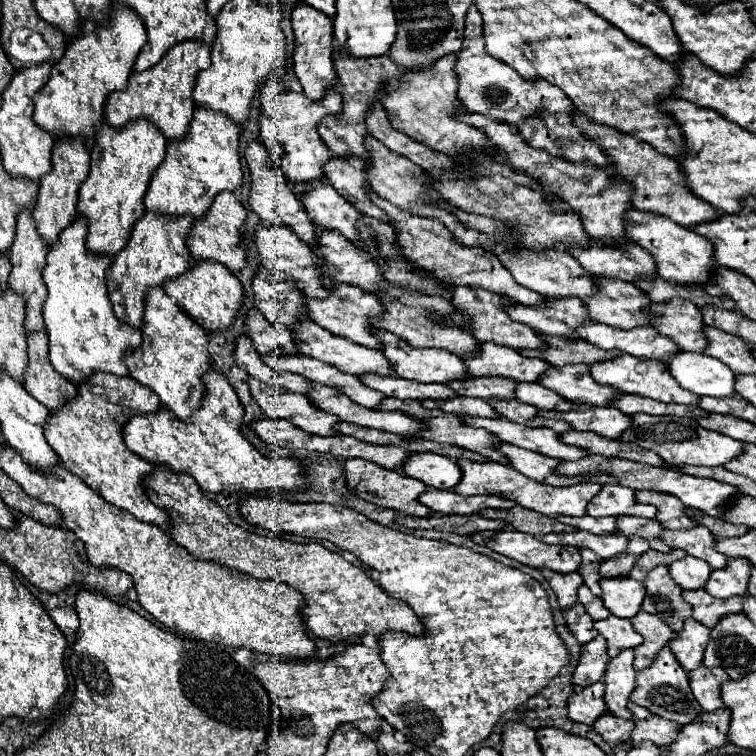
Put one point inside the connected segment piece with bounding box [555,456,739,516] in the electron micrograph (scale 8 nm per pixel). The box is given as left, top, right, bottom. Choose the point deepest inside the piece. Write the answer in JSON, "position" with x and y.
{"position":[709,496]}

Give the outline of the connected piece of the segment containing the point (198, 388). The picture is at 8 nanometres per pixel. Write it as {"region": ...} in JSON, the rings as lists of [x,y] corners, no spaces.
{"region":[[[149,286],[141,336],[141,346],[137,346],[135,350],[127,350],[123,356],[129,374],[137,382],[149,386],[161,398],[163,406],[175,412],[181,420],[187,420],[191,412],[201,406],[201,398],[205,394],[201,374],[205,374],[211,366],[207,332],[199,328],[197,322],[193,322],[175,304],[175,300],[165,294],[161,286]]]}

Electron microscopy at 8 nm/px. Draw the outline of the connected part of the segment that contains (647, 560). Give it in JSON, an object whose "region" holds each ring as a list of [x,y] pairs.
{"region":[[[647,550],[647,552],[643,552],[643,554],[639,556],[639,560],[635,562],[635,566],[633,566],[633,570],[631,570],[629,576],[635,578],[635,580],[639,580],[639,582],[643,582],[643,578],[647,576],[647,572],[653,570],[655,566],[659,566],[659,564],[669,566],[671,562],[681,560],[683,556],[687,556],[683,550],[671,550],[669,554],[661,554],[661,552],[657,552],[657,550]]]}

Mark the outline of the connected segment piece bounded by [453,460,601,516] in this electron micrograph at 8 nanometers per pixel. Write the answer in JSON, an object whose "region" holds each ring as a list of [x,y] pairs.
{"region":[[[459,460],[457,464],[461,468],[461,480],[459,480],[459,486],[455,486],[453,490],[459,492],[461,496],[495,494],[495,496],[509,498],[509,500],[521,504],[523,508],[541,512],[545,516],[557,516],[557,514],[583,516],[591,498],[601,490],[601,484],[595,484],[595,482],[581,482],[581,484],[567,486],[567,488],[553,488],[553,486],[547,486],[541,482],[531,482],[527,476],[519,474],[517,470],[511,470],[511,466],[497,464],[497,462],[479,464],[479,462],[471,462],[471,460]]]}

